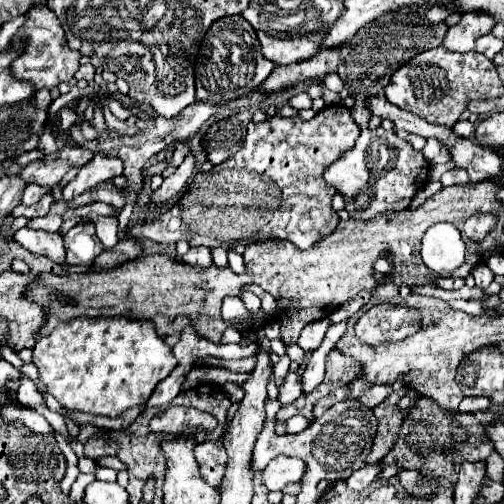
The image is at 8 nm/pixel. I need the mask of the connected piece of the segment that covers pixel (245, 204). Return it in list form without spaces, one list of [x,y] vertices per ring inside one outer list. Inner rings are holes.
[[[341,103],[327,105],[311,121],[301,121],[299,117],[283,119],[279,115],[263,123],[251,121],[247,125],[245,143],[233,157],[229,157],[221,165],[215,165],[209,173],[197,173],[183,193],[181,201],[173,209],[169,209],[151,223],[133,227],[131,235],[147,237],[161,245],[171,245],[183,239],[191,247],[205,245],[209,249],[223,247],[227,251],[239,243],[249,245],[265,239],[287,239],[297,247],[307,249],[323,239],[323,235],[335,231],[335,227],[339,225],[339,215],[331,209],[331,199],[335,191],[323,181],[323,169],[339,159],[347,149],[351,149],[357,137],[359,127],[355,125],[351,111]]]

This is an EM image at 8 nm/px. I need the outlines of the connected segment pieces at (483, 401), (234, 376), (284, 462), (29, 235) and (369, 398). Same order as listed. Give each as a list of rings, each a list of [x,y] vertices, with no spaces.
[[[465,397],[459,405],[459,410],[465,413],[489,409],[492,402],[486,397]]]
[[[193,367],[189,371],[189,375],[185,377],[183,383],[183,391],[199,385],[199,383],[217,383],[217,385],[225,385],[227,381],[239,383],[243,385],[247,381],[247,373],[233,373],[225,367]]]
[[[275,457],[263,471],[263,483],[269,491],[281,491],[287,483],[297,483],[303,477],[305,463],[297,457]]]
[[[19,229],[15,233],[19,245],[29,249],[35,255],[47,255],[55,263],[65,263],[65,245],[59,233],[35,231],[35,229]]]
[[[373,385],[363,397],[359,397],[359,401],[363,401],[363,405],[367,405],[367,407],[375,407],[375,405],[379,405],[389,393],[391,393],[391,385]]]

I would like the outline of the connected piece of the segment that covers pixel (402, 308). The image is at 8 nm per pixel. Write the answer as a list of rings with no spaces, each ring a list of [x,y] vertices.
[[[379,303],[369,307],[355,323],[355,335],[365,345],[375,345],[383,341],[403,341],[411,337],[421,327],[419,309],[407,307],[403,303]]]

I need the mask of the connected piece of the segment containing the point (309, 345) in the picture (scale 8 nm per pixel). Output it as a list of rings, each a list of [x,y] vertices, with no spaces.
[[[321,319],[321,321],[315,321],[313,325],[307,325],[297,341],[297,345],[301,349],[317,349],[325,337],[325,331],[329,327],[329,319]]]

